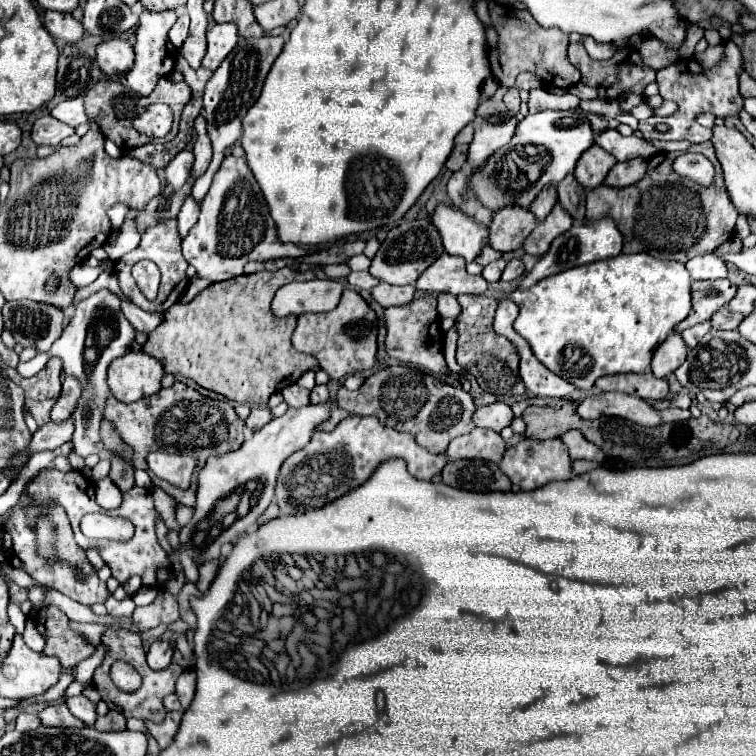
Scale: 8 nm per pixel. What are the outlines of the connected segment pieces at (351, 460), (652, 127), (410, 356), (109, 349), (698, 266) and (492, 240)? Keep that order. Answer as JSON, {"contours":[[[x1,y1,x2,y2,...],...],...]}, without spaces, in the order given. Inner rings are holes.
{"contours":[[[351,416,339,422,339,426,331,432,317,430,317,436,311,440,311,444,305,446,305,450,291,454,283,462,277,476,275,502,283,516,323,508,329,502,335,502,337,498,365,484,375,468,391,458,405,460,409,474,419,480,431,480,431,476,435,476,447,464,447,458,443,454,437,456,417,446,411,434,389,430,381,426,377,418]],[[727,40,725,42,725,58,717,66,705,70,695,58,679,60,687,64,669,64,667,68,661,68,657,72,657,84,661,94,673,94,673,102,677,102,678,110,673,116,667,118,647,118,639,122,639,130,643,138,657,138,657,140,689,140,689,142,705,142,711,140,709,128,703,128,697,124,699,114,710,112,716,117,725,118,739,114,743,108,743,96,739,94,739,72,743,70,743,58,737,46]],[[433,294,415,298,413,302,405,306,393,306,385,308,383,320,387,326,387,336,385,336,385,352,387,356,399,360,414,367,425,374,435,376,448,375,453,380,461,378,445,366,445,356,443,356,443,334,439,328,439,314,437,314,437,298]],[[99,290,97,294,89,296,87,300,83,300,73,316,69,318,69,324,63,328,63,334,59,340,53,342,53,346,49,350,55,348,57,356,63,360,63,372,67,376,75,376,79,382,81,382,81,398,71,414,73,418,73,424,75,424,75,432,73,432,73,438,71,438,71,444,73,444,73,450,79,454,79,456,89,456,89,454,99,454,103,452,103,442,101,442,101,436,99,436,99,430,101,430,101,422,103,422,103,408,105,408,105,400,111,396,109,392,109,386,107,386,107,368,111,364,111,360,115,360,117,356,123,356,127,354,131,342,133,342,133,334,131,334,131,326,129,322,125,322,123,314,121,314,121,308,119,308,121,300,111,294,109,290],[93,328,105,328,107,334,109,334,109,342,107,346,101,350,99,358,95,362,89,362,85,358,85,348,87,348,87,334,89,330]],[[705,254,705,256,695,256,687,264,687,270,693,280,717,280,727,276,727,266,721,258,715,254]],[[505,206,495,212,489,226,489,246,499,252,513,252,521,248,527,234,537,226,537,218,531,210,521,206]]]}

